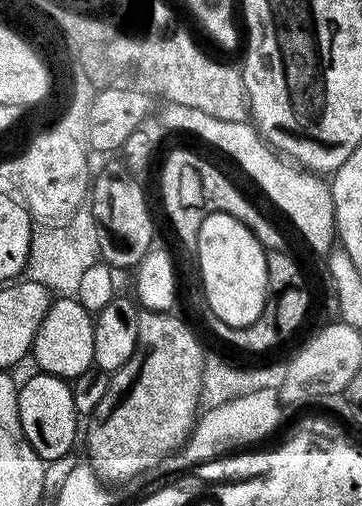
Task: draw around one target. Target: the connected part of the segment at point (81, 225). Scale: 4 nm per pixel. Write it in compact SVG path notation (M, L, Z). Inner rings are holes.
M86 203L71 217L67 224L40 224L31 234L30 254L28 255L27 279L39 282L54 294L75 295L83 273L99 263L101 252L100 230L96 226L91 205ZM53 230L58 234L52 236Z

